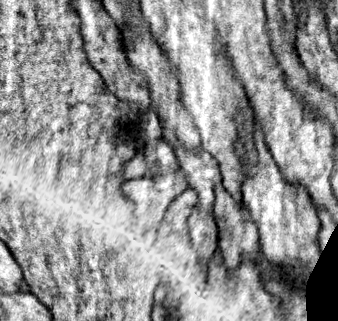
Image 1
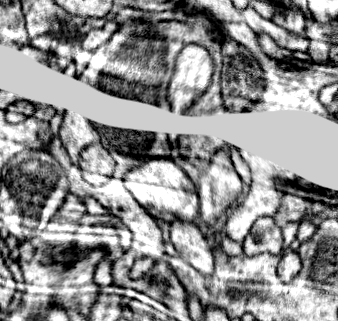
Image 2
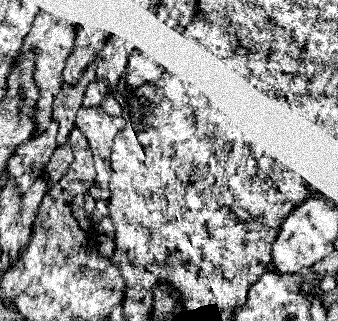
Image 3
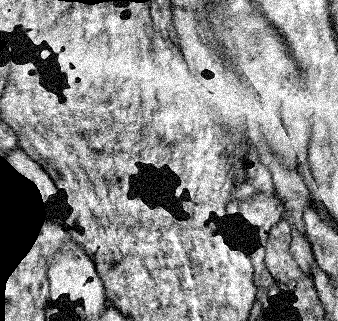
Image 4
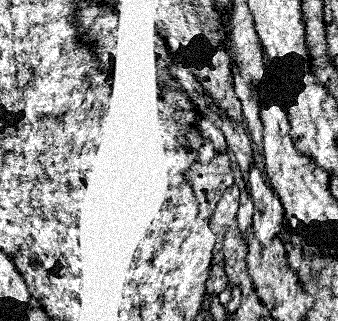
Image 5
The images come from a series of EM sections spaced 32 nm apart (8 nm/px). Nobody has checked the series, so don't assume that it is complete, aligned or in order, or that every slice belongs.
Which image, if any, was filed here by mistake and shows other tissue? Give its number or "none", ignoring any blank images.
2

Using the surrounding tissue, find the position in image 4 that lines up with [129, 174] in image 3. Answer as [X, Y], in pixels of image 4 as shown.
[232, 256]

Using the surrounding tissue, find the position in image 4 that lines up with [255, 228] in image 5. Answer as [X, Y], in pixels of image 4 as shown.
[317, 261]

